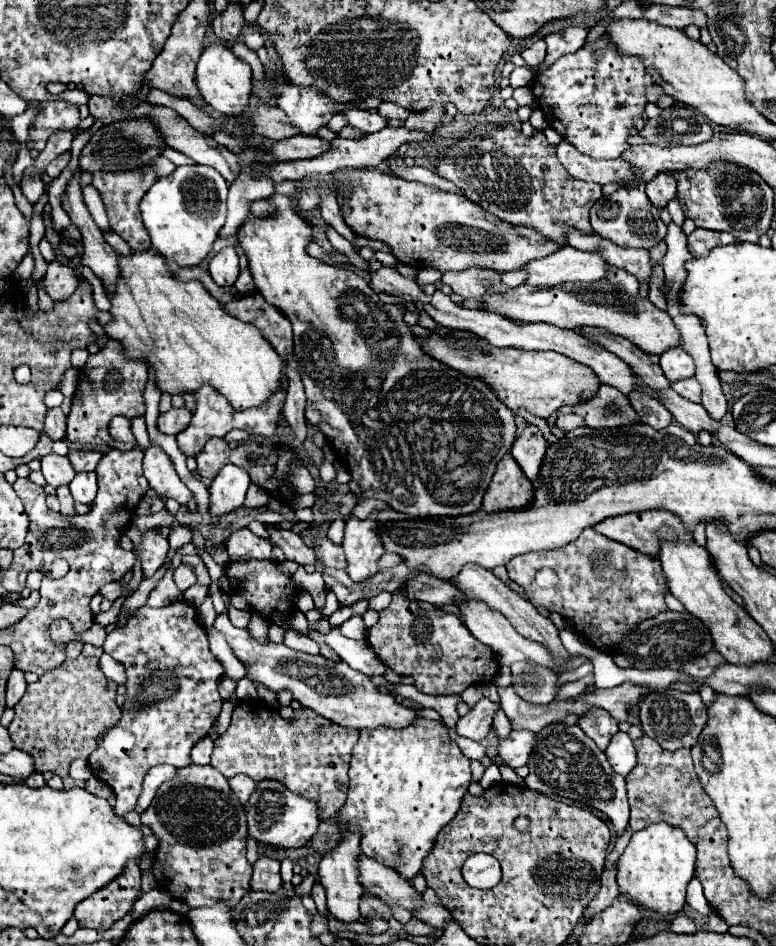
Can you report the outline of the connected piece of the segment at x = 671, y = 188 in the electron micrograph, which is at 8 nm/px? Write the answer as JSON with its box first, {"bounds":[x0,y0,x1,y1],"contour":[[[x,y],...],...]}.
{"bounds":[645,171,677,207],"contour":[[[663,171],[657,173],[647,185],[645,185],[645,193],[651,199],[651,203],[655,207],[665,207],[669,199],[675,197],[677,193],[677,179],[673,177],[671,171]]]}

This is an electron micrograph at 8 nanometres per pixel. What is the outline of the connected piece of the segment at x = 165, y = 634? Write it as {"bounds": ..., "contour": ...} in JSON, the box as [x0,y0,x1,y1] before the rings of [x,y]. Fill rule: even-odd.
{"bounds":[89,601,223,815],"contour":[[[185,601],[171,603],[161,609],[137,609],[123,627],[115,627],[107,635],[103,651],[123,663],[127,671],[127,691],[125,703],[121,707],[123,717],[113,729],[109,729],[109,733],[105,733],[105,737],[101,737],[101,745],[89,755],[89,765],[93,773],[115,791],[115,813],[125,815],[137,807],[143,777],[153,765],[171,763],[175,767],[185,767],[191,763],[189,753],[193,745],[209,735],[213,723],[221,713],[223,701],[219,697],[217,685],[223,675],[223,667],[209,649],[205,629],[197,625],[197,609]]]}

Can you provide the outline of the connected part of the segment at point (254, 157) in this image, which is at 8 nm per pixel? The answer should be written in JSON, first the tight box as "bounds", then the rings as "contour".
{"bounds":[219,149,273,239],"contour":[[[247,149],[239,155],[241,159],[241,173],[237,175],[237,179],[229,185],[229,197],[227,197],[227,221],[223,225],[223,229],[219,231],[219,239],[227,239],[233,237],[235,231],[239,229],[241,221],[245,221],[245,217],[249,217],[249,209],[251,203],[257,199],[265,199],[269,197],[269,193],[273,193],[273,183],[265,177],[261,179],[253,179],[249,175],[249,163],[251,161],[265,161],[269,163],[271,157],[265,157],[263,153],[249,153]]]}

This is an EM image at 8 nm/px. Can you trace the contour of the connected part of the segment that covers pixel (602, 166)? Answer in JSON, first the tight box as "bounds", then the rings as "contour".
{"bounds":[557,139,631,185],"contour":[[[563,139],[557,146],[557,157],[568,173],[581,181],[605,185],[605,183],[621,183],[631,177],[629,163],[619,159],[611,161],[593,161],[577,151],[573,145]]]}

